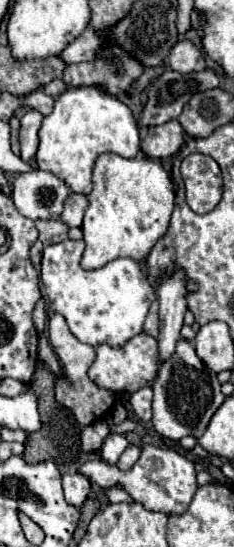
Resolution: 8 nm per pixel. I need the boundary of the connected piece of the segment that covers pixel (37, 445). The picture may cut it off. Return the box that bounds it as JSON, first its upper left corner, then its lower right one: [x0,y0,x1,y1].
[23,363,81,465]

